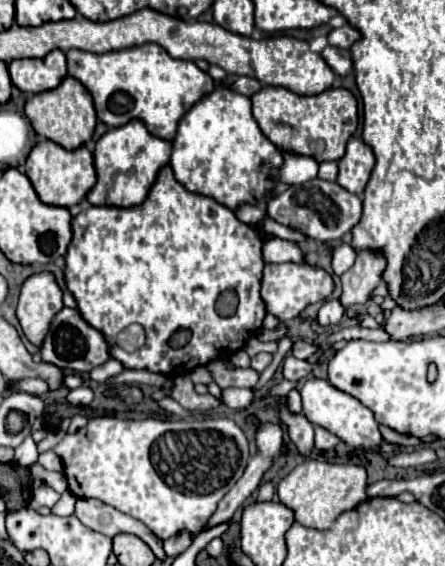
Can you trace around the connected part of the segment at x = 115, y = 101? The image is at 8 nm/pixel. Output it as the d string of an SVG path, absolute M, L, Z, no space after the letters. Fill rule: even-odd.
M146 43L140 47L102 53L102 55L70 49L66 53L66 59L68 59L68 73L90 91L98 119L102 123L110 127L122 127L132 119L140 119L152 135L164 141L174 139L182 115L204 93L214 89L212 77L200 71L194 65L194 61L174 59L156 43Z

